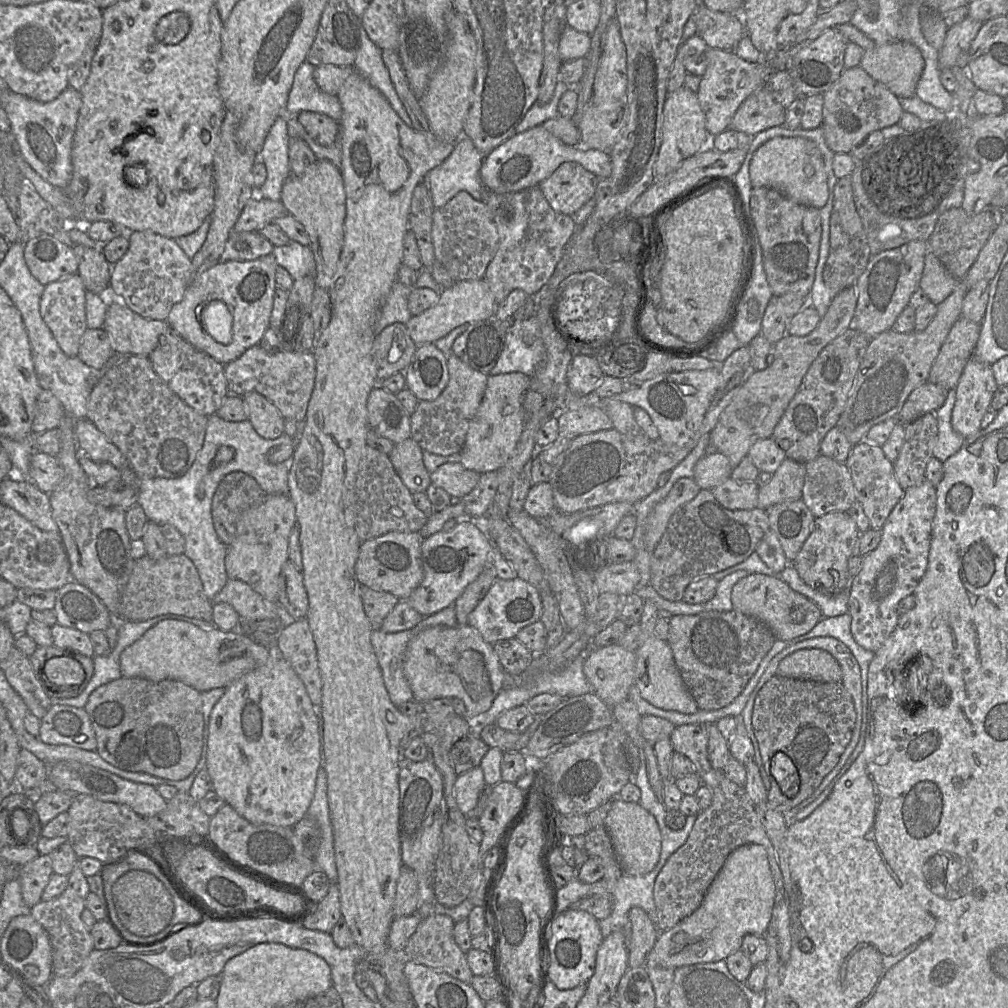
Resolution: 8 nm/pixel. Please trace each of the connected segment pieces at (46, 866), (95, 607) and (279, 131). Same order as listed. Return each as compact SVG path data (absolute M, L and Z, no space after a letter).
M39 855L19 867L18 881L25 904L31 908L42 900L42 893L53 874L50 855Z
M70 580L60 589L56 590L57 597L53 608L57 623L69 628L77 629L90 634L95 630L105 631L111 625L111 615L105 605L87 587Z
M278 118L271 126L263 147L258 154L267 171L267 177L257 190L257 197L272 201L281 200L281 191L287 177L291 174L289 164L289 136L287 119Z

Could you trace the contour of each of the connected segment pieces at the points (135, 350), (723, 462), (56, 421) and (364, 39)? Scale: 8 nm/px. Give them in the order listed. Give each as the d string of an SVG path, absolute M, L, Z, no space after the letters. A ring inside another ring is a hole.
M109 297L103 329L114 354L147 357L158 346L160 336L173 331L166 321L144 318L112 297Z
M722 453L704 455L695 465L694 479L701 489L713 489L731 477L733 467Z
M42 389L32 423L33 435L58 428L65 415L65 410L59 399L51 391Z
M362 26L361 45L353 68L359 72L373 87L378 89L387 99L399 118L412 128L412 122L400 101L393 83L391 82L389 71L382 58L380 49L368 36Z

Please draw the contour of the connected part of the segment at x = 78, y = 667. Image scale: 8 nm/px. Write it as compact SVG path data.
M53 644L38 646L30 660L51 700L77 697L86 688L94 672L92 657Z

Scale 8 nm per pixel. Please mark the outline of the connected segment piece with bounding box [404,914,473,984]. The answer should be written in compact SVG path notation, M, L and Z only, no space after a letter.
M432 914L423 919L408 940L404 948L404 956L406 961L439 969L464 983L470 984L473 973L466 960L466 953L459 948L454 940L454 926L455 922L447 915Z

